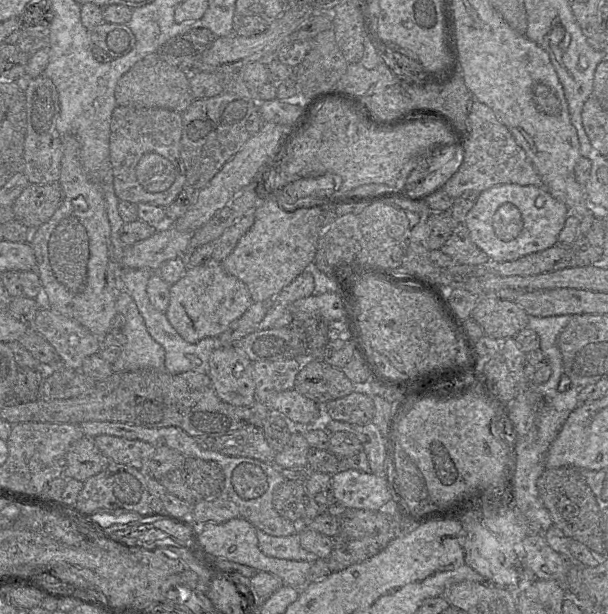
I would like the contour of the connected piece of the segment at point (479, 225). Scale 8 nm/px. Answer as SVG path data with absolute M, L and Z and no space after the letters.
M499 184L478 195L474 206L466 215L465 225L471 241L490 260L507 262L557 244L558 235L568 215L568 207L543 186Z

